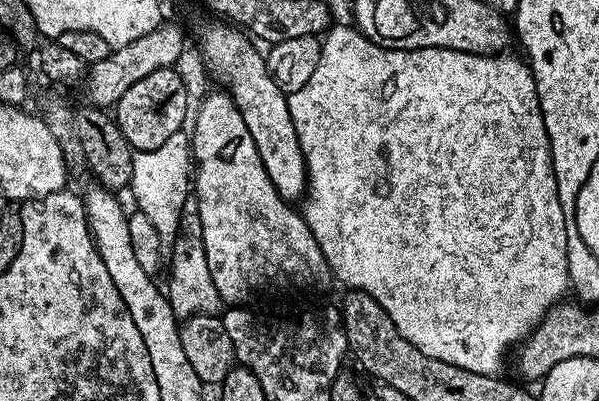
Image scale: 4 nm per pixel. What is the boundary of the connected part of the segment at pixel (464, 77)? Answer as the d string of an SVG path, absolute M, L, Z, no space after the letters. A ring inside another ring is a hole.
M332 25L322 39L323 51L321 60L317 64L317 72L309 76L309 80L297 92L287 95L289 104L289 116L293 116L293 126L297 128L299 147L307 161L307 192L305 201L301 206L304 220L309 224L313 236L323 253L323 259L327 261L330 273L336 274L341 281L351 290L363 290L371 294L389 312L393 324L397 324L397 332L409 340L425 356L433 356L437 360L445 360L445 364L453 364L457 368L465 368L469 372L478 374L498 375L503 366L503 357L511 345L522 343L523 339L542 322L552 306L556 305L568 293L569 279L567 277L567 225L565 224L565 212L557 192L557 180L553 172L553 160L551 159L551 145L549 136L545 132L545 120L541 112L541 104L537 96L537 84L535 77L531 74L530 65L522 57L514 58L511 52L500 52L498 54L470 54L460 50L446 50L445 48L425 48L424 50L386 50L383 46L373 44L363 33L355 29L354 25L347 26Z

